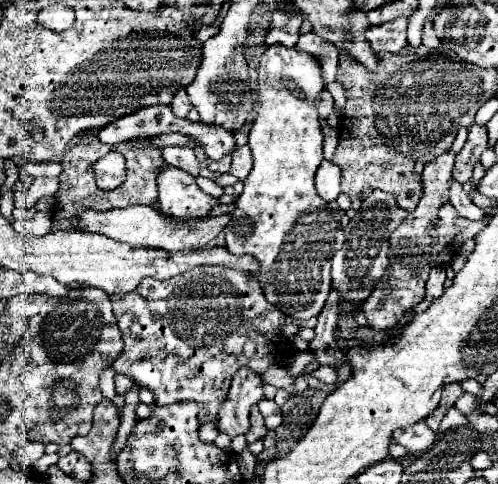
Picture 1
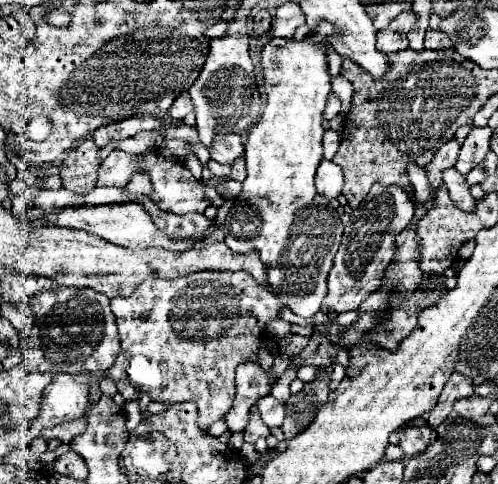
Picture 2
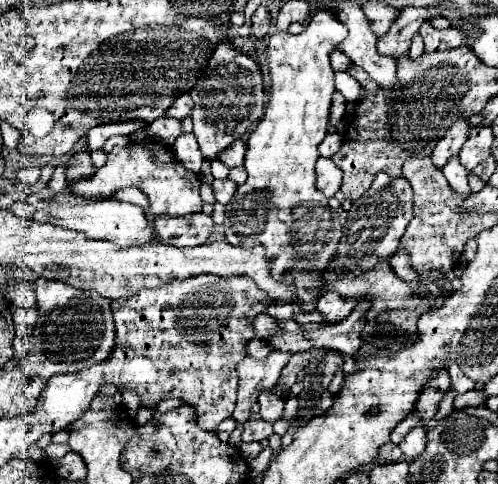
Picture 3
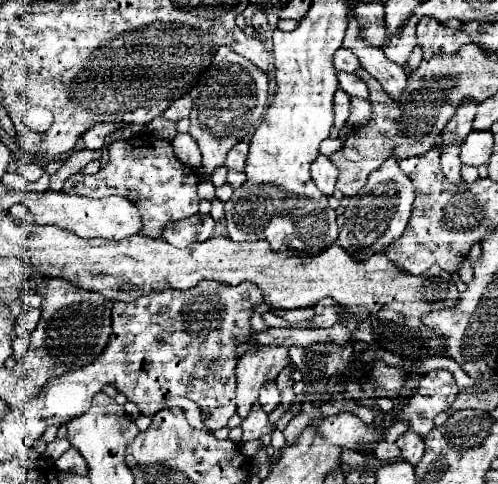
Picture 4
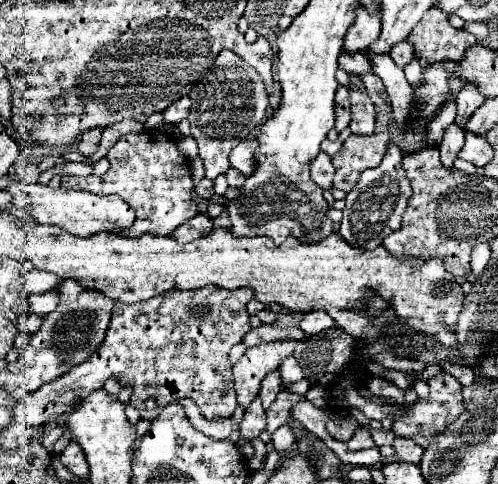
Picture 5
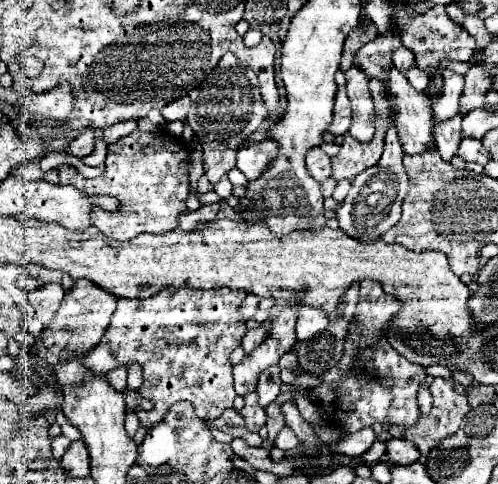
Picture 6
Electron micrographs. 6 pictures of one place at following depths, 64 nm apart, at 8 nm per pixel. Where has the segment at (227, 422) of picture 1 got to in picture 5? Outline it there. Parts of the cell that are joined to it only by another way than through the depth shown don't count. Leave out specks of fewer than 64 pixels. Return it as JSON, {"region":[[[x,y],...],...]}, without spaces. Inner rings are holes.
{"region":[[[270,342],[248,348],[246,354],[234,364],[234,388],[238,404],[246,410],[248,404],[258,396],[262,378],[278,370],[282,360],[294,352],[296,342]]]}

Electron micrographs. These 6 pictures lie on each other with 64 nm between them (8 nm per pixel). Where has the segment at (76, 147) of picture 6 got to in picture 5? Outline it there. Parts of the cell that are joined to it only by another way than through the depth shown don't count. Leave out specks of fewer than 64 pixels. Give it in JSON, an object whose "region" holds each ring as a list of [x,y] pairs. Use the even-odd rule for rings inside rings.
{"region":[[[94,128],[94,130],[84,132],[80,142],[78,142],[78,152],[80,154],[92,154],[92,152],[96,152],[98,144],[100,144],[100,134],[102,134],[102,128]]]}

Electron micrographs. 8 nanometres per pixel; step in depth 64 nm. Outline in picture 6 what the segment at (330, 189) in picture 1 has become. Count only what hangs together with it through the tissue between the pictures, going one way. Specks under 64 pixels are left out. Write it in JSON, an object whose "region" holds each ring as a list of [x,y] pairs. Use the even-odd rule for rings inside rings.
{"region":[[[314,148],[306,156],[306,166],[316,182],[324,182],[326,178],[332,176],[332,166],[330,166],[330,156],[326,156],[320,148]]]}

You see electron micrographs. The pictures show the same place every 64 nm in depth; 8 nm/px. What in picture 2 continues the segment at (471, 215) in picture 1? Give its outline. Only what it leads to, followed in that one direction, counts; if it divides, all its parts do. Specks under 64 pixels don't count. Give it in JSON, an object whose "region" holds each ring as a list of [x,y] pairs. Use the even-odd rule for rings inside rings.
{"region":[[[456,168],[444,170],[444,182],[446,182],[446,188],[448,188],[452,202],[464,212],[474,212],[476,202],[470,196],[470,188],[466,184],[466,178],[460,172],[456,172]]]}

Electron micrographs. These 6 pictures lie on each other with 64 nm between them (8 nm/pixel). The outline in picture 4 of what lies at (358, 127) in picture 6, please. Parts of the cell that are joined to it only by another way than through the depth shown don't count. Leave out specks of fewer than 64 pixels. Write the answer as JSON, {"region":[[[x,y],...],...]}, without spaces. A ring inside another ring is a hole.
{"region":[[[364,98],[350,100],[350,118],[348,118],[350,126],[364,126],[368,122],[370,114],[372,114],[372,106],[368,100],[364,100]]]}

